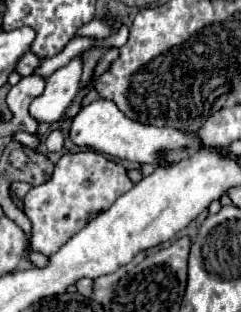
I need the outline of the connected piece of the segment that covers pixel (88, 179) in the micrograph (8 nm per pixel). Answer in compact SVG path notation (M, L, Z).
M93 150L63 154L51 178L27 192L23 212L31 220L31 250L45 256L55 254L77 230L85 228L99 212L105 212L121 194L133 188L123 164Z

